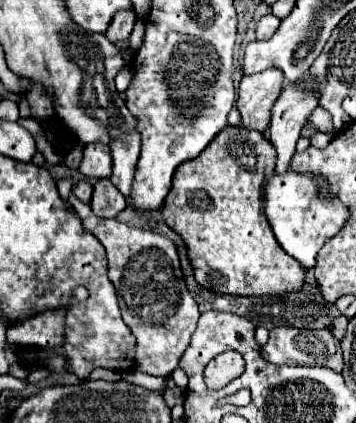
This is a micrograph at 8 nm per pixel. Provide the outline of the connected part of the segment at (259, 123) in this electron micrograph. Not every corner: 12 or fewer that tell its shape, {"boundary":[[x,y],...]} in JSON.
{"boundary":[[278,67],[242,77],[236,107],[246,129],[264,131],[284,87]]}

